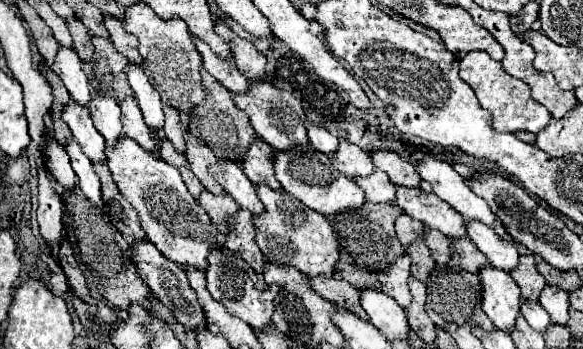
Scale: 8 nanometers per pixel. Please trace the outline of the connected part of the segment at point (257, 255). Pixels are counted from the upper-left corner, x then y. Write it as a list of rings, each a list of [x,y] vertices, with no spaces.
[[[239,209],[229,219],[229,233],[227,233],[227,247],[235,253],[241,253],[241,257],[255,269],[255,273],[261,273],[265,267],[263,253],[259,251],[257,243],[253,241],[253,215],[247,209]]]

